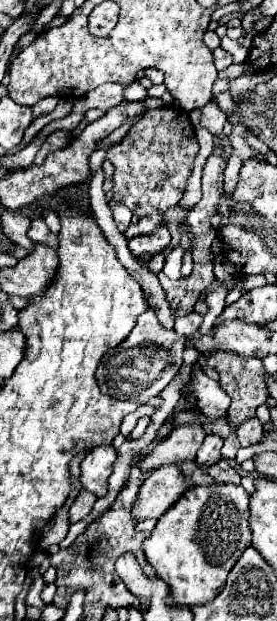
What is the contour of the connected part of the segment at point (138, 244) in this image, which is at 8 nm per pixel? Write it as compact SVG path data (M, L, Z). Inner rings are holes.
M158 225L154 233L150 233L150 235L136 235L134 239L128 241L128 247L130 247L130 251L136 257L140 257L144 251L148 251L148 253L160 253L168 245L170 245L170 233L168 233L166 225Z

